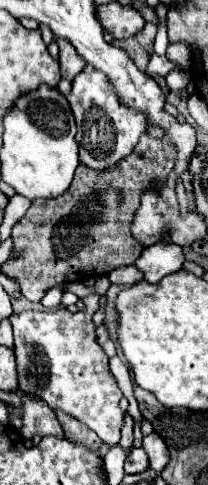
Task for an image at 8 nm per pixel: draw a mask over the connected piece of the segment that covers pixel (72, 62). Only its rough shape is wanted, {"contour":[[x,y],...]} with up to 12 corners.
{"contour":[[56,38],[60,46],[62,78],[58,90],[68,96],[74,76],[86,62],[74,46]]}

